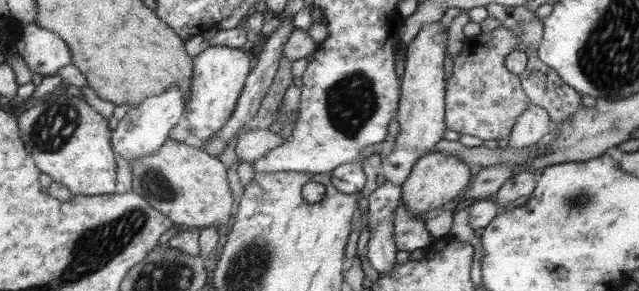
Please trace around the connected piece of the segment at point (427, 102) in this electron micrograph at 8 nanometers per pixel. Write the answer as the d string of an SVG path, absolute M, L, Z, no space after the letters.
M441 21L432 25L424 25L418 35L407 44L405 57L405 73L400 105L397 110L397 120L400 133L395 138L391 155L382 161L380 174L389 184L402 186L408 181L420 156L430 152L441 140L447 129L447 85L446 71L444 71L444 51L448 39L448 27L440 27Z

